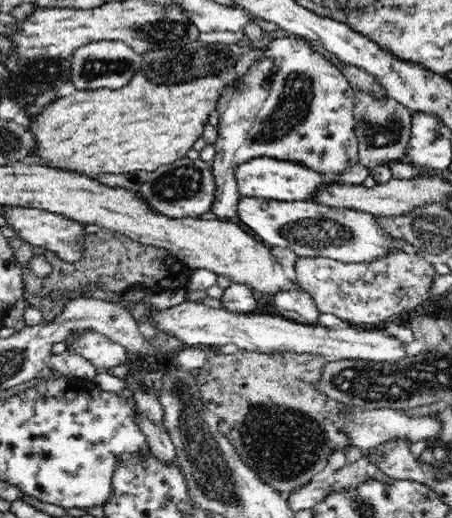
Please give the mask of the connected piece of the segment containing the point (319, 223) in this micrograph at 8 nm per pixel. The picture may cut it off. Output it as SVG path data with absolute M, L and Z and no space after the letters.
M240 196L239 221L251 227L268 245L291 249L300 257L331 257L341 262L373 262L397 250L405 250L405 239L391 237L381 229L377 215L350 207L325 205L315 201L267 201Z

